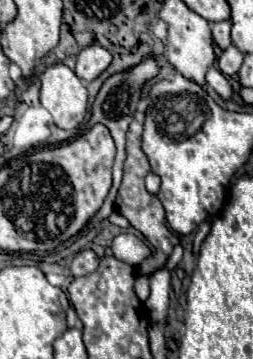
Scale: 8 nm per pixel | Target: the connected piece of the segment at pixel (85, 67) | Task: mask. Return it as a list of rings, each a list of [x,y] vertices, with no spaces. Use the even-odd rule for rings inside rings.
[[[93,44],[93,46],[87,46],[87,48],[83,48],[83,50],[79,52],[79,56],[77,56],[77,66],[75,66],[75,74],[77,74],[81,80],[91,82],[91,80],[95,80],[109,64],[111,64],[111,54],[109,54],[105,48]]]

